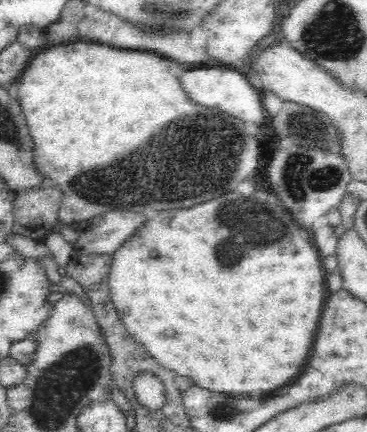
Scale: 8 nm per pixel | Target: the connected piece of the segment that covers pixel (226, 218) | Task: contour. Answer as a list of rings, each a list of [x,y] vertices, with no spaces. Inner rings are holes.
[[[255,191],[251,197],[239,193],[227,193],[213,201],[185,209],[169,209],[151,215],[151,218],[133,237],[115,252],[110,279],[109,294],[116,306],[120,319],[127,330],[143,343],[155,361],[181,376],[190,377],[196,387],[224,394],[225,396],[249,399],[267,399],[299,377],[311,355],[311,347],[319,329],[319,319],[329,292],[326,288],[326,272],[322,265],[323,257],[314,244],[313,228],[301,226],[275,193]]]

